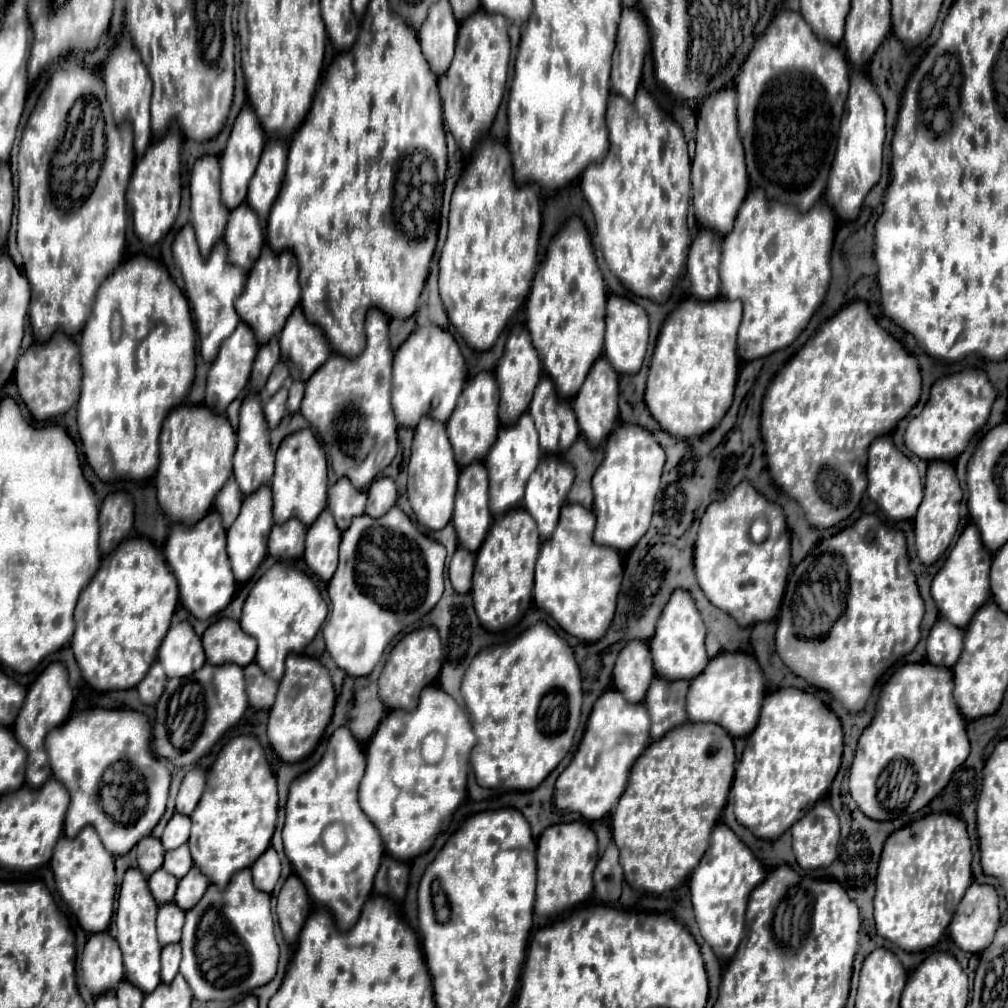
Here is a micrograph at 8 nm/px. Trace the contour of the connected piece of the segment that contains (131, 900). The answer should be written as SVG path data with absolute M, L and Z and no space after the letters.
M130 867L124 873L122 885L120 885L120 897L118 897L118 911L116 911L116 941L120 943L122 957L124 957L124 969L126 979L140 987L146 993L152 993L160 985L160 949L162 945L156 939L156 911L158 903L154 901L148 881L142 875L140 869Z

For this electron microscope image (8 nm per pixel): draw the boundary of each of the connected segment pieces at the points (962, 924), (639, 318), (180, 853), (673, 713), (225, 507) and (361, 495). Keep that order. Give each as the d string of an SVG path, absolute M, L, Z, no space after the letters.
M972 883L950 921L950 935L956 945L970 953L980 953L1000 925L998 893L992 885Z
M610 295L606 305L606 337L604 337L604 357L620 373L636 373L644 361L648 347L648 315L646 311L620 295Z
M184 843L184 845L176 847L176 849L166 851L166 855L164 855L164 865L162 865L162 867L164 867L168 873L172 873L176 879L182 879L182 877L190 871L192 865L194 865L194 863L192 863L190 851L188 851L188 845Z
M656 675L646 691L646 707L652 719L650 737L652 741L660 739L666 731L672 727L678 727L680 723L686 723L686 711L684 711L684 699L688 691L688 681L664 681L660 675Z
M230 477L228 483L220 489L220 493L218 493L218 497L216 497L216 503L214 503L214 507L216 507L216 509L220 511L220 515L222 515L222 523L224 523L226 529L228 529L228 527L232 525L232 521L236 519L242 501L244 501L244 493L240 491L236 479Z
M340 477L334 487L328 489L328 509L332 511L336 525L344 531L352 517L362 515L366 505L366 493L352 487L348 477Z

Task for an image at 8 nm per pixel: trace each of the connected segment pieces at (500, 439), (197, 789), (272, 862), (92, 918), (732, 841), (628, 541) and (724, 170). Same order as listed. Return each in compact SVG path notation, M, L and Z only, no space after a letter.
M526 411L520 415L520 419L514 425L500 427L496 435L496 443L490 447L484 465L488 469L488 481L490 481L490 511L494 515L506 513L514 507L522 505L524 497L524 487L532 471L536 469L536 463L540 461L542 451L538 443L538 435L532 423L532 415Z
M194 767L190 769L180 785L178 797L176 797L176 811L190 815L196 807L196 803L200 801L200 795L204 791L204 783L206 783L206 771L202 767Z
M268 847L264 851L264 855L260 855L260 859L256 859L256 863L252 865L252 877L254 877L254 885L260 891L272 893L278 877L280 877L280 859L274 847Z
M84 827L74 839L60 837L54 855L52 855L52 871L56 879L56 889L70 911L76 915L78 923L86 933L106 931L114 913L114 895L116 895L116 873L114 873L114 855L106 851L96 835L94 827Z
M726 823L712 829L710 847L690 875L690 895L696 923L704 941L714 949L718 959L730 959L744 937L744 911L752 889L762 883L766 871L752 851L734 835Z
M620 423L606 439L604 443L604 459L600 467L596 469L592 477L592 489L594 489L594 515L596 515L596 531L594 539L600 545L614 547L618 551L630 551L638 539L648 531L650 519L652 519L652 507L654 507L654 497L660 491L660 473L664 467L664 451L656 443L656 437L646 431L640 425L632 423Z
M726 85L710 93L698 111L696 155L692 161L692 201L698 223L702 227L716 227L720 235L732 231L736 211L740 209L748 187L750 181L744 163L744 147L740 143L736 123L736 89Z

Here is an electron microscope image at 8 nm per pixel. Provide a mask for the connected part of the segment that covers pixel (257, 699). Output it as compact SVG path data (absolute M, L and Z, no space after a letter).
M250 663L244 667L244 675L246 675L246 691L248 691L248 699L250 705L254 709L268 709L274 703L276 691L278 691L278 683L268 677L258 663Z

